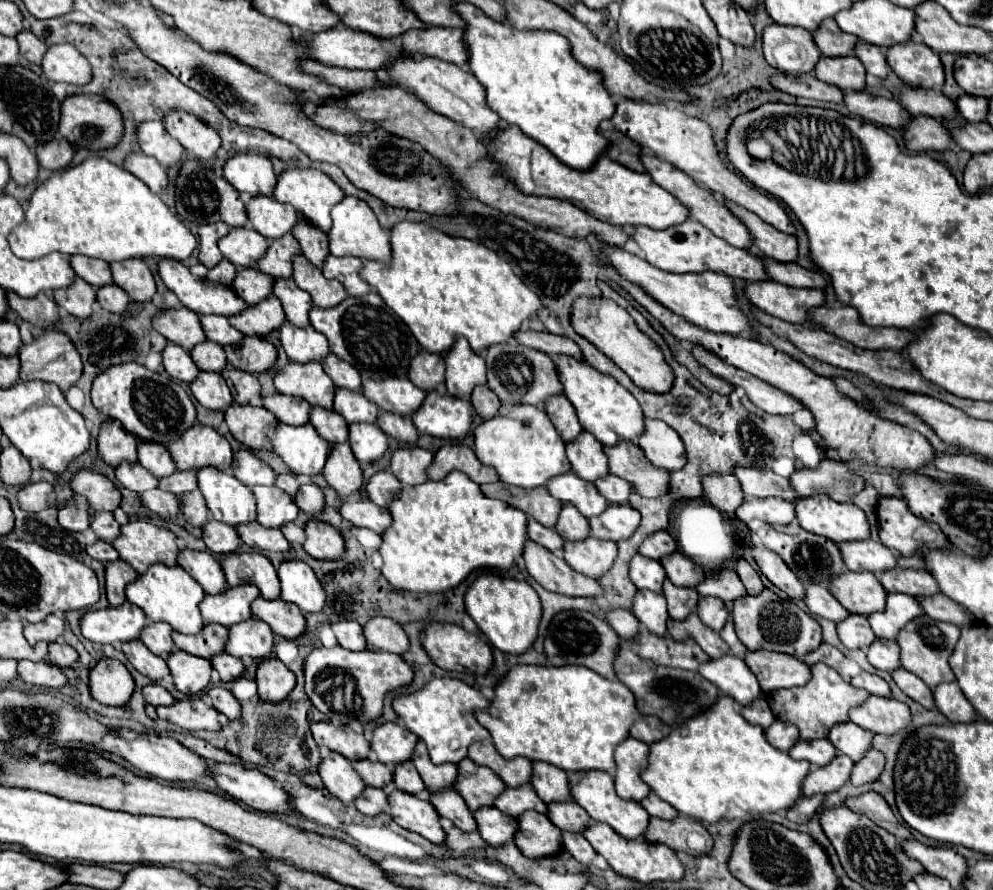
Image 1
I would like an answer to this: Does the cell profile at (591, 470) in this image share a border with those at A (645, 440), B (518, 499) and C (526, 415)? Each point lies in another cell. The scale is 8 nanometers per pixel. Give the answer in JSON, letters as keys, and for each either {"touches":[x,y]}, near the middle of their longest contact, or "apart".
{"A":"apart","B":"apart","C":{"touches":[567,456]}}

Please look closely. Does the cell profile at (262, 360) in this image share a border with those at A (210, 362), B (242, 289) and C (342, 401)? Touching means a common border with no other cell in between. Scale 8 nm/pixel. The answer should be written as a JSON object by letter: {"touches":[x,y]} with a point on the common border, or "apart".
{"A":{"touches":[225,355]},"B":"apart","C":"apart"}

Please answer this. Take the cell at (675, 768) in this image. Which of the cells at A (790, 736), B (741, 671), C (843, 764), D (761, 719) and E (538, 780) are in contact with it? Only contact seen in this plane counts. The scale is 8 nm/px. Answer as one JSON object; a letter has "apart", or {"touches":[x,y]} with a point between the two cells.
{"A":{"touches":[773,745]},"B":{"touches":[732,698]},"C":{"touches":[804,781]},"D":{"touches":[749,721]},"E":"apart"}

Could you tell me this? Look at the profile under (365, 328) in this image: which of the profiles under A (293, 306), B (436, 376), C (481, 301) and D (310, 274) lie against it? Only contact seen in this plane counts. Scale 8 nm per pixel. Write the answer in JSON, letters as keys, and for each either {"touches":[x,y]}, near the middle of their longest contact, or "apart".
{"A":{"touches":[308,315]},"B":{"touches":[409,363]},"C":{"touches":[398,315]},"D":{"touches":[330,307]}}

